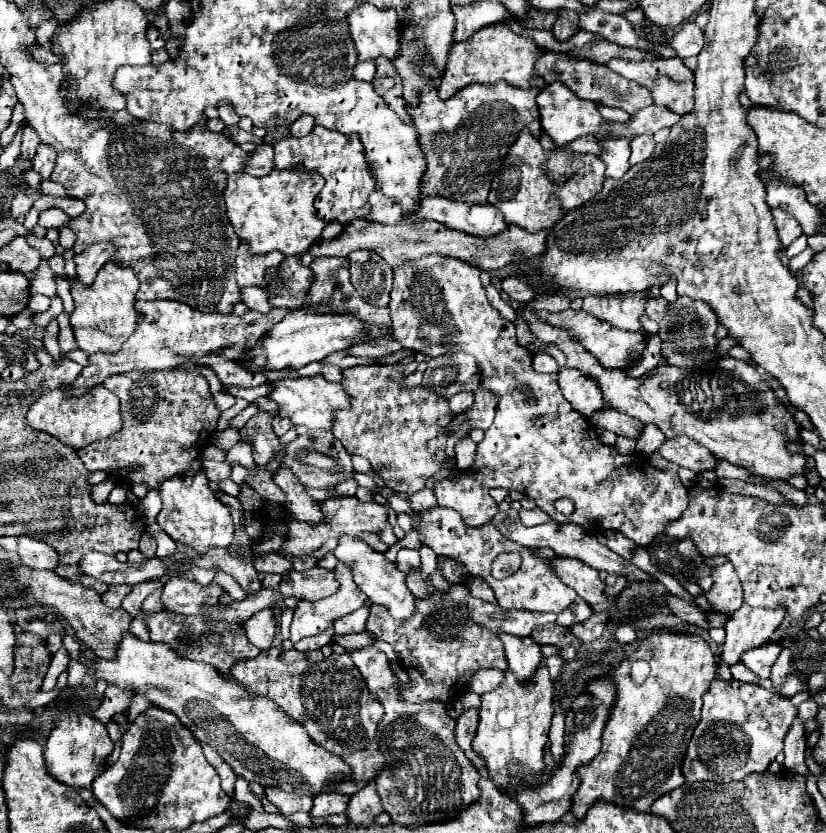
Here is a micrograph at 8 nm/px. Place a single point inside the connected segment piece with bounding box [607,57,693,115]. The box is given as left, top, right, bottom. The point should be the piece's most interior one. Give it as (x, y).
(671, 83)

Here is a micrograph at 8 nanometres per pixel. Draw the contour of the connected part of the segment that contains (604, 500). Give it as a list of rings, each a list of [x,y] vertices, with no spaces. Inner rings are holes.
[[[427,255],[427,265],[401,265],[401,267],[395,267],[393,271],[395,271],[395,277],[397,277],[397,283],[393,283],[391,303],[389,303],[389,309],[391,309],[391,325],[393,325],[393,339],[399,341],[403,347],[407,347],[407,349],[411,349],[411,351],[417,351],[417,353],[423,353],[423,355],[427,355],[427,357],[435,357],[435,353],[453,353],[453,351],[465,351],[465,353],[475,355],[477,361],[479,361],[479,367],[483,369],[483,385],[481,385],[481,387],[483,387],[483,389],[491,389],[491,391],[499,393],[499,397],[501,397],[501,401],[499,401],[499,405],[497,405],[495,423],[485,431],[485,437],[483,437],[483,441],[479,443],[479,449],[477,449],[477,457],[475,457],[473,467],[471,467],[469,471],[465,471],[457,481],[439,481],[439,483],[435,483],[433,493],[435,493],[435,497],[437,497],[437,505],[455,509],[455,511],[465,519],[467,525],[479,527],[479,525],[483,525],[483,523],[489,523],[499,512],[498,505],[494,500],[491,500],[489,495],[491,487],[505,487],[505,489],[519,491],[519,493],[523,493],[523,495],[535,499],[537,507],[543,509],[543,511],[545,511],[551,519],[555,519],[555,521],[563,521],[563,523],[571,521],[571,523],[577,523],[579,527],[591,531],[593,535],[599,533],[599,529],[613,529],[613,531],[619,531],[619,533],[623,533],[625,537],[633,539],[633,541],[639,543],[641,547],[647,547],[647,545],[655,539],[655,535],[659,535],[661,529],[665,529],[665,525],[669,525],[673,519],[679,519],[679,515],[683,515],[683,511],[687,509],[687,503],[689,503],[689,493],[687,493],[687,489],[683,487],[683,483],[679,481],[677,473],[653,469],[653,467],[647,463],[645,457],[643,457],[643,463],[641,463],[641,461],[637,461],[635,455],[619,455],[619,453],[615,453],[615,447],[603,445],[603,443],[597,439],[595,427],[593,427],[589,421],[585,421],[583,417],[579,417],[579,413],[575,413],[575,411],[571,409],[571,405],[563,399],[563,393],[561,393],[561,389],[559,389],[559,385],[557,385],[557,379],[543,379],[543,373],[537,373],[537,371],[531,369],[531,355],[529,355],[521,345],[517,345],[515,325],[513,325],[511,321],[503,319],[503,317],[499,315],[499,311],[497,311],[495,307],[489,305],[489,301],[487,301],[487,297],[485,297],[485,289],[483,289],[483,285],[481,285],[481,269],[479,269],[479,267],[475,267],[475,265],[471,265],[471,263],[465,263],[465,261],[459,261],[459,259],[453,259],[453,257]],[[543,381],[551,383],[551,395],[555,393],[555,395],[557,395],[555,399],[545,399],[545,397],[543,397]],[[561,497],[567,497],[567,499],[573,501],[575,511],[573,511],[571,515],[561,515],[561,513],[557,513],[557,509],[555,509],[553,503],[555,503],[557,499],[561,499]]]

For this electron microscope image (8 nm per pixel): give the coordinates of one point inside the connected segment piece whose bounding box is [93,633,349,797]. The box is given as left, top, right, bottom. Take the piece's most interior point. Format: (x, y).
(261, 744)

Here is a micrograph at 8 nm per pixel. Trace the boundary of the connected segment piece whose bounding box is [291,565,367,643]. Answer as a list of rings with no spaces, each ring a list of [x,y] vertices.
[[[337,565],[335,577],[339,585],[337,593],[317,601],[297,601],[295,617],[291,623],[293,643],[325,631],[329,625],[333,625],[333,621],[353,613],[367,601],[363,591],[355,585],[355,581],[351,581],[351,569],[347,569],[347,565]]]

